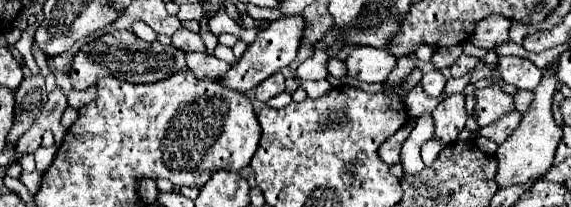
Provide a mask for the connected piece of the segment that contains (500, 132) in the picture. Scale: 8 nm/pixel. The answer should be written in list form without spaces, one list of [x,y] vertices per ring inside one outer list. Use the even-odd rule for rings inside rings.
[[[513,111],[513,113],[505,115],[505,117],[497,119],[495,123],[491,123],[491,125],[487,125],[487,127],[481,127],[481,129],[479,129],[479,135],[481,135],[481,137],[487,137],[487,139],[491,139],[491,141],[495,141],[497,145],[501,145],[505,139],[511,137],[511,133],[517,129],[519,121],[521,121],[519,111]]]

